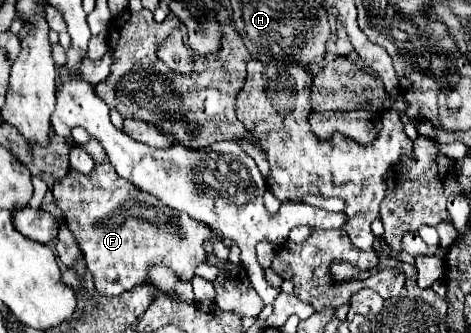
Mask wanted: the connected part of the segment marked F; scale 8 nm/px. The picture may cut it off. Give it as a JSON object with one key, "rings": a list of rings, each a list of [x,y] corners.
{"rings":[[[110,162],[98,164],[88,176],[70,170],[54,184],[52,194],[94,276],[96,292],[102,296],[120,296],[138,284],[150,284],[148,268],[156,264],[164,264],[184,282],[192,280],[194,268],[204,262],[202,242],[206,238],[218,238],[206,224],[186,214],[144,214],[142,204],[162,202],[130,184],[130,180],[120,178],[110,168]]]}

